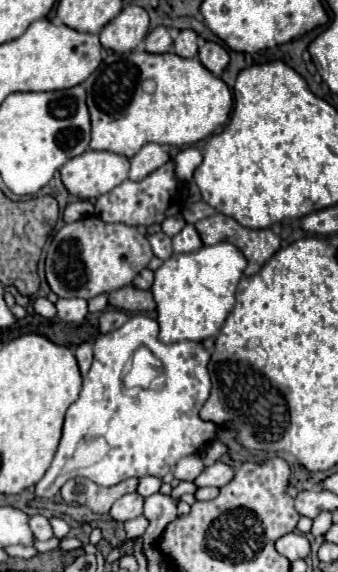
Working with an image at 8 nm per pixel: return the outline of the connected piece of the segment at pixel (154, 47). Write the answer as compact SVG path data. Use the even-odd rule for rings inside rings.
M158 26L152 32L148 32L148 36L144 38L144 48L146 48L146 52L152 52L152 54L170 52L172 50L172 38L170 38L168 30L164 26Z

